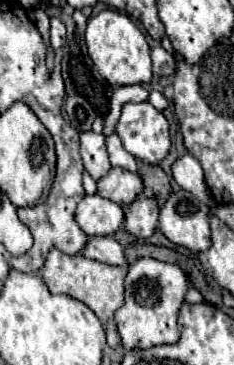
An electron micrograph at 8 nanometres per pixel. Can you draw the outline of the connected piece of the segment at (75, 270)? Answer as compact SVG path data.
M51 249L47 255L47 261L41 269L43 281L47 283L51 293L65 293L73 299L83 301L101 321L105 333L107 333L107 345L111 349L117 349L121 345L121 337L117 333L115 325L115 311L125 303L125 267L113 267L107 263L99 263L93 259L87 259L83 255L65 255L59 249Z

